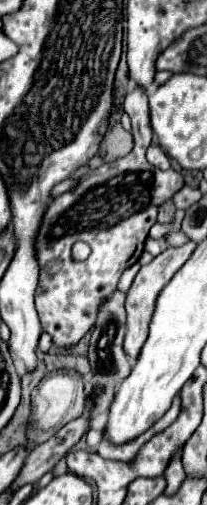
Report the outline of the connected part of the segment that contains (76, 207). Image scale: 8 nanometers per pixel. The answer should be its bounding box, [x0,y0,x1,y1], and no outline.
[35,86,185,350]

